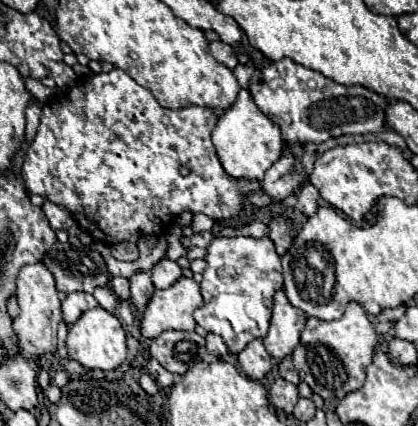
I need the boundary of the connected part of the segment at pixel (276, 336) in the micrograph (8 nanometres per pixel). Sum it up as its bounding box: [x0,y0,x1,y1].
[263,292,307,362]

